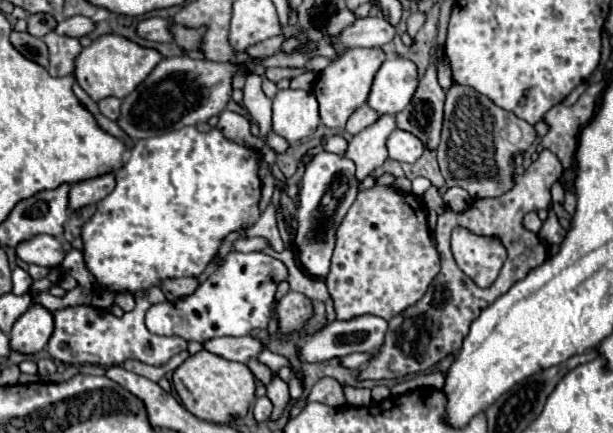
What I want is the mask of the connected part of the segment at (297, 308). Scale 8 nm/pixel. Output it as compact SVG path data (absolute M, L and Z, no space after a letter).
M289 290L279 300L279 328L283 332L299 330L311 316L311 300L299 292Z

